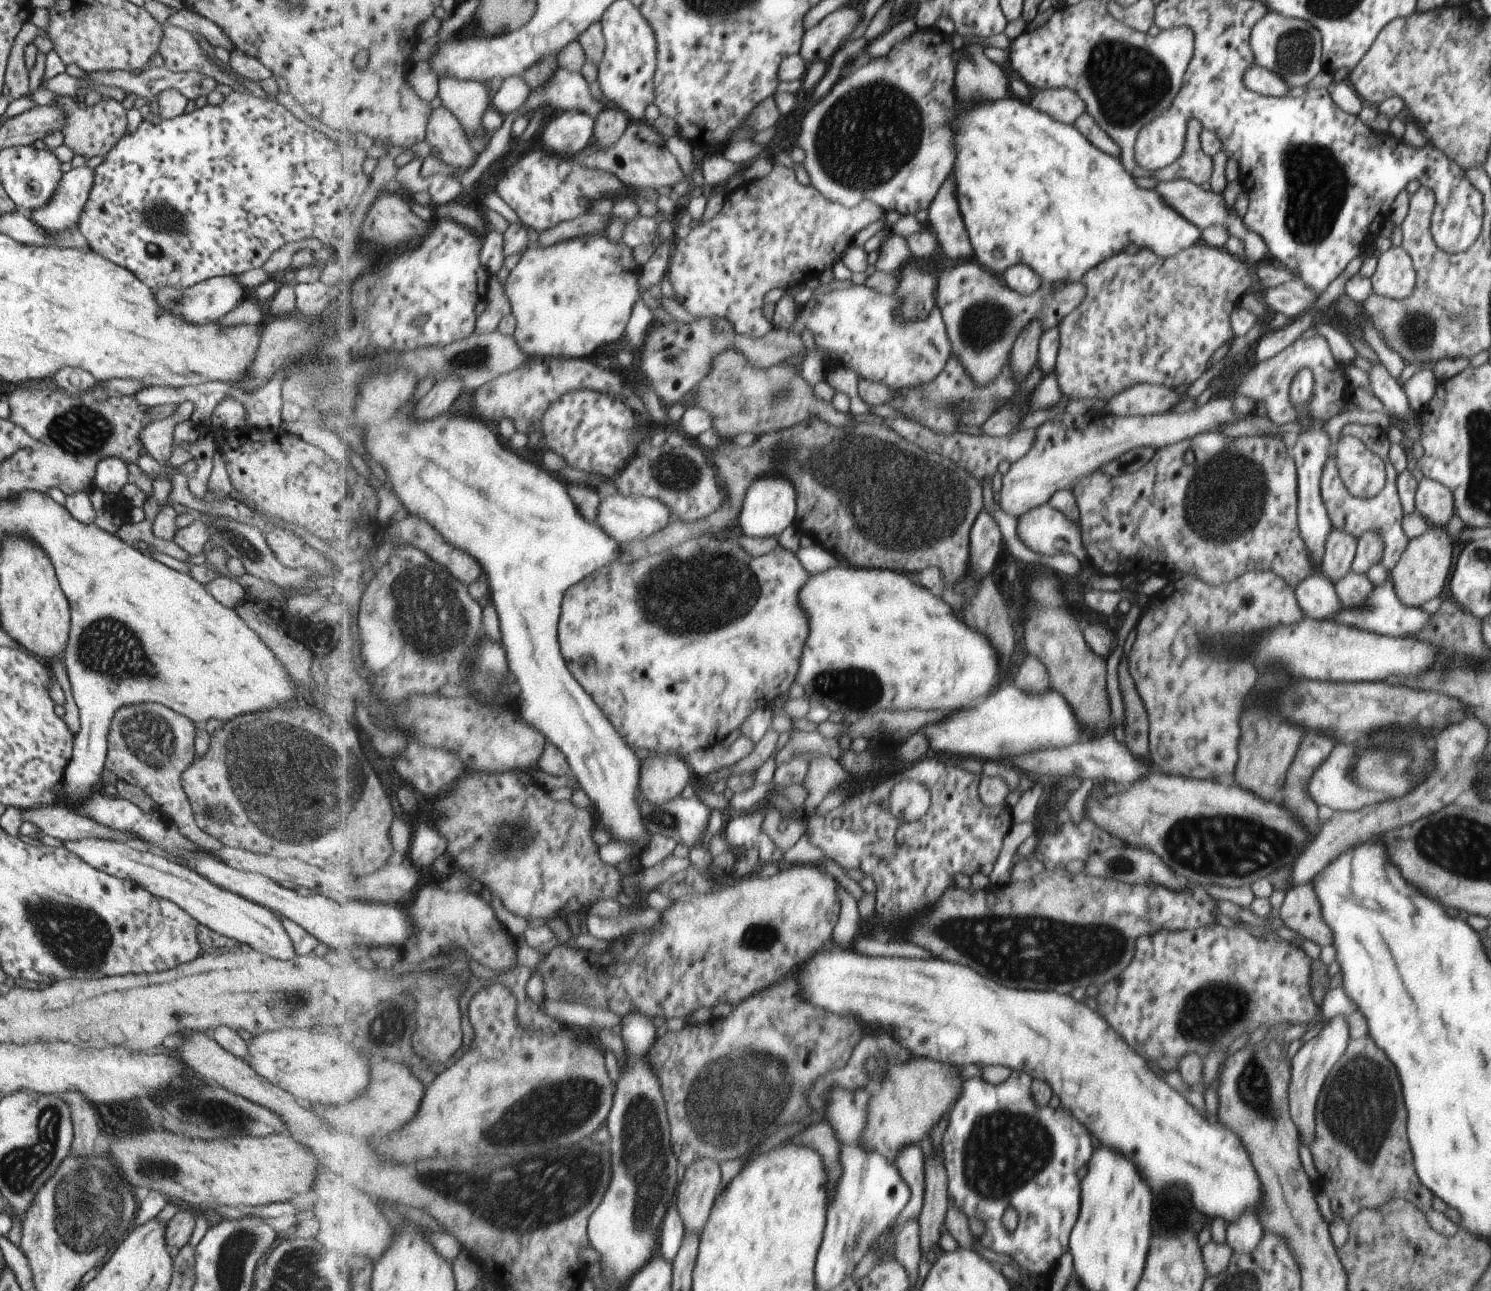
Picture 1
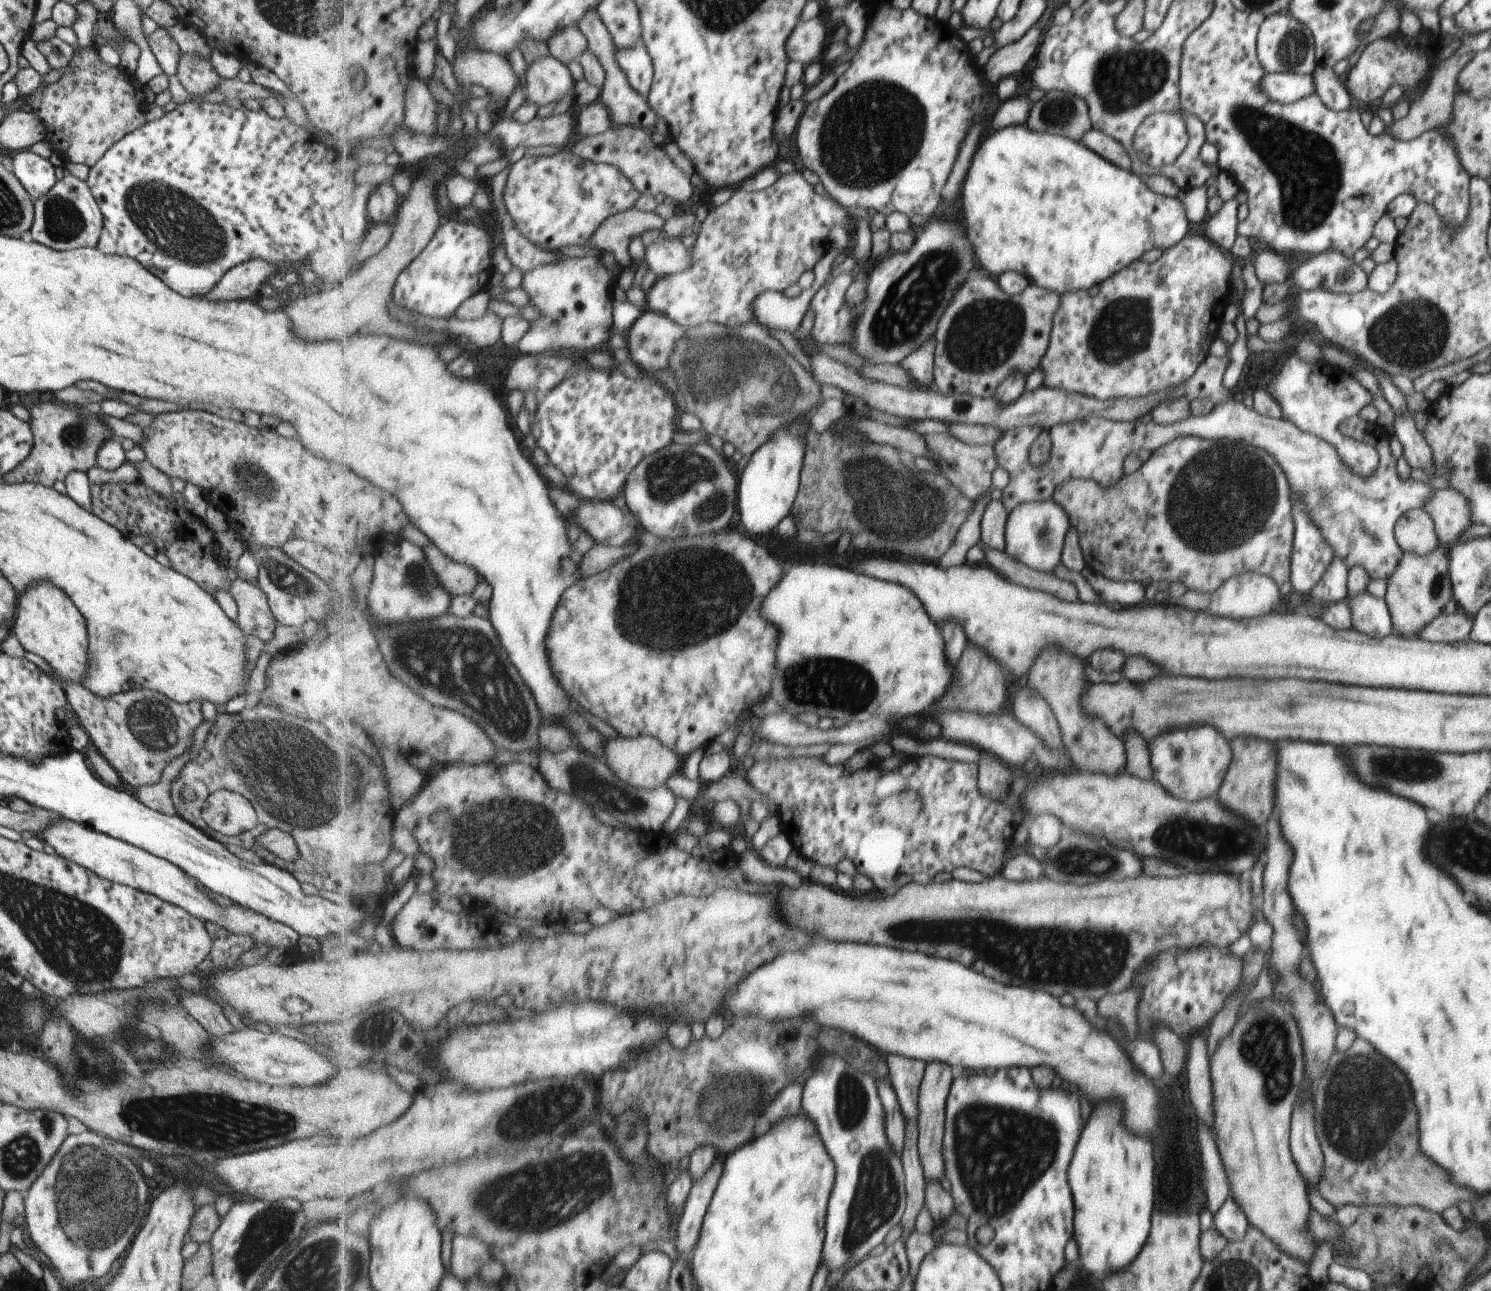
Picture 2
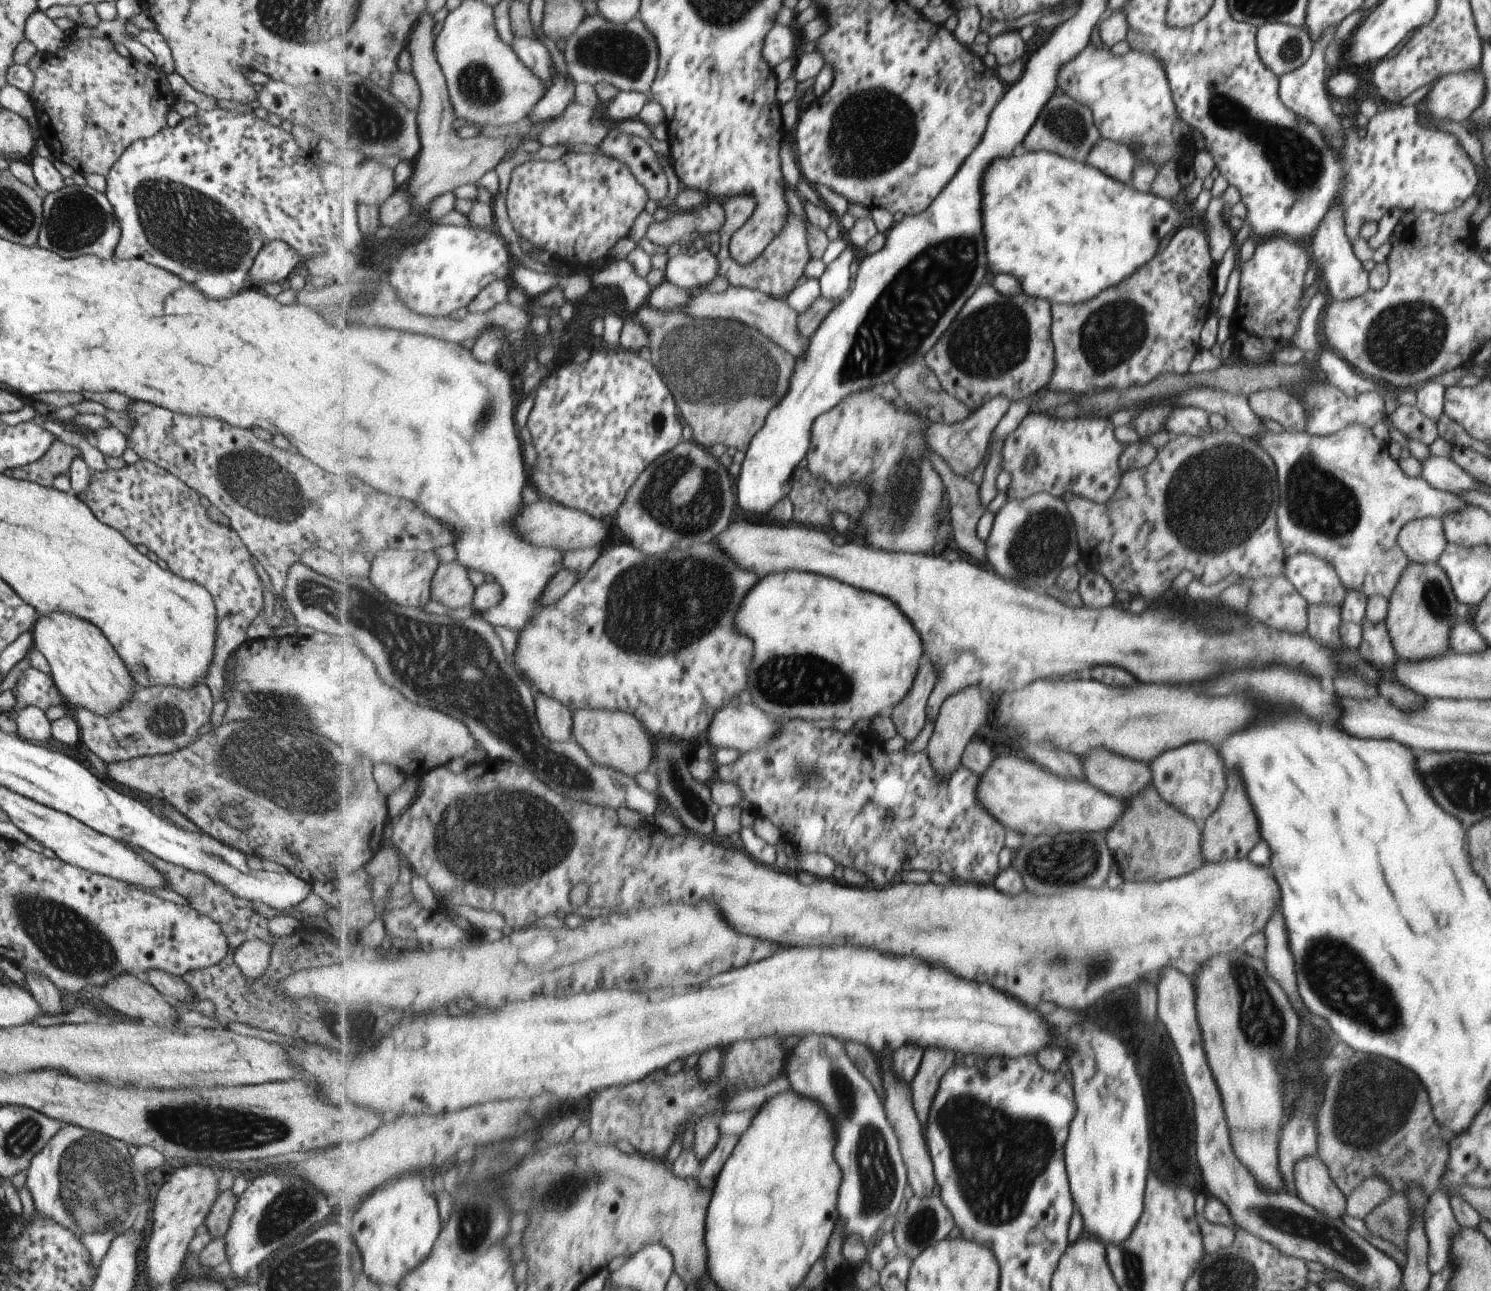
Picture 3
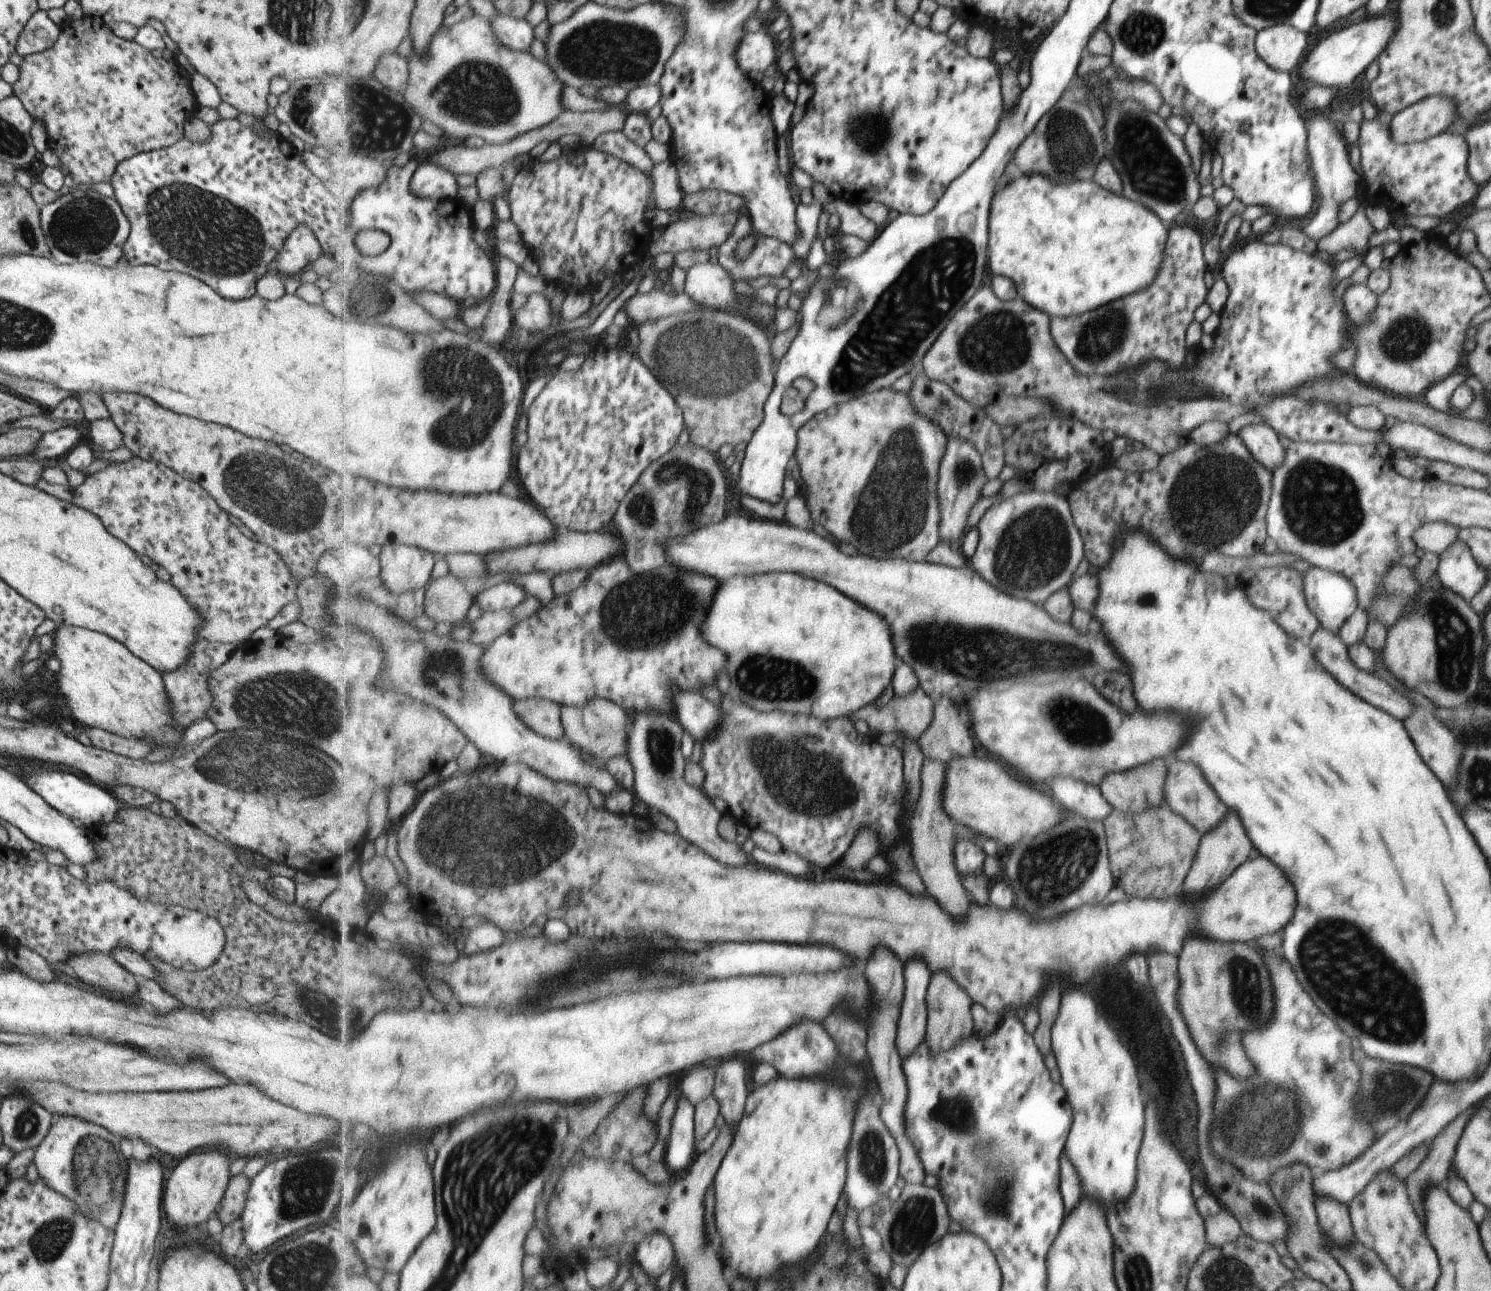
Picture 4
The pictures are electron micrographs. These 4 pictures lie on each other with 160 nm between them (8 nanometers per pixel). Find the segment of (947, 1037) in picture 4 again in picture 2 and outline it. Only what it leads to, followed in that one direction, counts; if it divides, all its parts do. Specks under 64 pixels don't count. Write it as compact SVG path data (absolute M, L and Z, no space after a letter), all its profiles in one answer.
M936 1062L928 1064L928 1074L922 1086L922 1098L920 1098L920 1151L925 1168L928 1184L932 1182L942 1182L947 1177L947 1156L945 1153L945 1136L947 1135L948 1106L950 1104L948 1096L954 1084L954 1070L950 1064Z

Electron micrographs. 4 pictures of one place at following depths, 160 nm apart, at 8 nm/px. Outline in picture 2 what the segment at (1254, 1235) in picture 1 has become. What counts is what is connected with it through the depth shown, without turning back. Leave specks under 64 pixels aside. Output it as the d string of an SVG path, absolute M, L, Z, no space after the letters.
M1232 1190L1226 1198L1226 1202L1220 1206L1220 1210L1214 1216L1213 1227L1215 1230L1230 1240L1242 1240L1246 1236L1249 1221L1246 1214L1238 1208L1238 1204L1232 1198Z

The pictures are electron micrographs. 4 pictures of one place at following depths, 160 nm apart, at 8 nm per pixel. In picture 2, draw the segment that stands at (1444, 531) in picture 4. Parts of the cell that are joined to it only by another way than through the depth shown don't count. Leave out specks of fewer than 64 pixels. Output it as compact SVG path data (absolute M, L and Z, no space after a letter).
M1420 508L1408 510L1398 518L1395 536L1403 552L1419 553L1420 556L1426 556L1441 546L1432 518Z

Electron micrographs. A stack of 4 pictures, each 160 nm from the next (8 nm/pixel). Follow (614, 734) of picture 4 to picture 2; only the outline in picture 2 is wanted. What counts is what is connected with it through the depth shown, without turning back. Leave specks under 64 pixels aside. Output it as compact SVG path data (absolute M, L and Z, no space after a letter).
M619 733L617 738L608 739L609 766L632 787L646 788L646 790L658 790L668 787L670 778L678 772L678 766L682 757L672 748L665 746L662 741L654 736L638 736L638 738L626 738Z

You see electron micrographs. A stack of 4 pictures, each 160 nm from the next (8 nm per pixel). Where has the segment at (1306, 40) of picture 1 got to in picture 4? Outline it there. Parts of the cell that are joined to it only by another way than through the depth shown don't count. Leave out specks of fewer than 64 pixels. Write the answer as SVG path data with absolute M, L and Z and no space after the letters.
M1282 23L1266 27L1258 33L1255 48L1259 55L1273 69L1292 74L1302 64L1306 33L1296 30L1291 24Z

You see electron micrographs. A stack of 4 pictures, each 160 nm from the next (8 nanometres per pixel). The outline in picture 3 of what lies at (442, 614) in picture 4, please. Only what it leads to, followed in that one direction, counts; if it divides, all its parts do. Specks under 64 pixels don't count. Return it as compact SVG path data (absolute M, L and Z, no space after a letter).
M459 560L442 563L433 580L434 601L448 608L474 608L477 586L467 566Z

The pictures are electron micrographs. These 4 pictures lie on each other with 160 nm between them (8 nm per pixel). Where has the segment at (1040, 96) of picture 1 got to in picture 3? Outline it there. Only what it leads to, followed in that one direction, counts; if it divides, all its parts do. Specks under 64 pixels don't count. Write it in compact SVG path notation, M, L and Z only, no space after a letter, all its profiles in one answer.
M1063 95L1053 96L1047 106L1043 108L1035 126L1022 142L1021 151L1036 152L1064 152L1064 156L1072 156L1072 160L1084 160L1091 154L1091 150L1100 140L1096 130L1094 113L1087 105L1080 104L1075 98Z

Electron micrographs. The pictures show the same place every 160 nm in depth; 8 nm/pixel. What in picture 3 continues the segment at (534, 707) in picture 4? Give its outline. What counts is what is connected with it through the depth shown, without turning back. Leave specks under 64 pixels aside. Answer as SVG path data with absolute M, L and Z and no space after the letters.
M546 693L536 694L536 712L548 739L569 745L574 738L575 711Z

